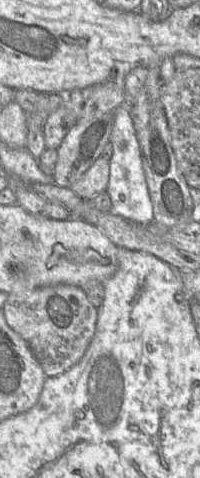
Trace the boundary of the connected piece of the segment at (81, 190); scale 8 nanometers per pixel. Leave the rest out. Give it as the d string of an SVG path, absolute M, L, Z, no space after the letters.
M100 156L69 188L83 200L91 199L107 190L109 176L109 160Z

